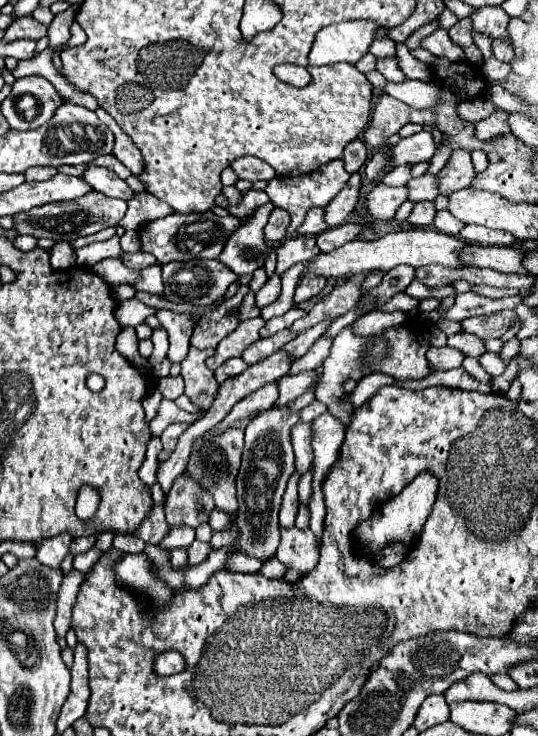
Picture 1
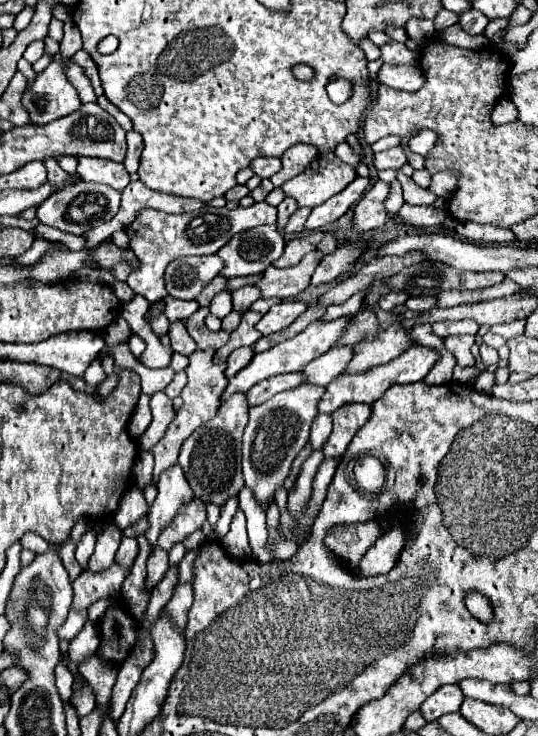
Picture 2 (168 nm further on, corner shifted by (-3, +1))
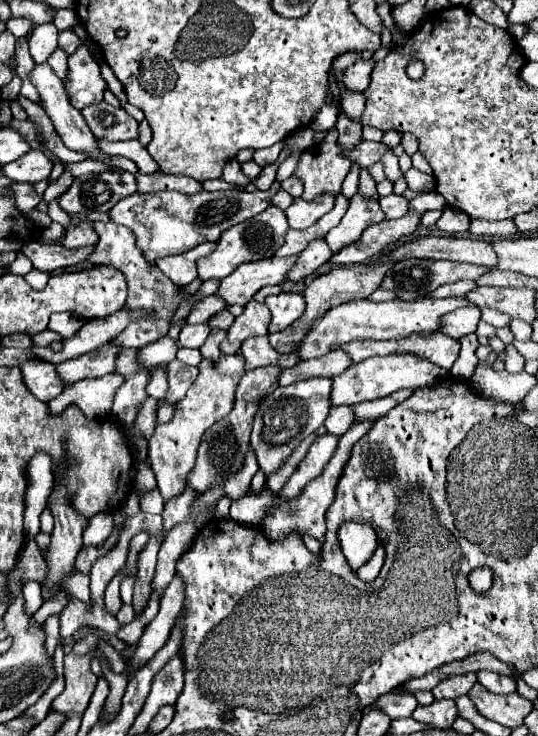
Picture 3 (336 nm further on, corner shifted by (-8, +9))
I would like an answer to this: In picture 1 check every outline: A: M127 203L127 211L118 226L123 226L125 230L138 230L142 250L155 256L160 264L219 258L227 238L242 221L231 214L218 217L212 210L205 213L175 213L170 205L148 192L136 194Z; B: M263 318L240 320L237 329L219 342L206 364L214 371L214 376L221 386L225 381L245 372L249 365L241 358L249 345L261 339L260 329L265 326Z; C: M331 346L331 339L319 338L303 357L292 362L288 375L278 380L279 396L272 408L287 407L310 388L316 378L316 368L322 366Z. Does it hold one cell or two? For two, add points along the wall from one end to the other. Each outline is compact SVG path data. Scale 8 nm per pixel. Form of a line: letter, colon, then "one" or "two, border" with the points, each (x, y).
A: two, border (173, 212), (161, 218), (150, 220), (137, 229)
B: two, border (240, 358), (232, 357), (225, 360), (214, 372)
C: two, border (315, 370), (301, 372), (288, 374)

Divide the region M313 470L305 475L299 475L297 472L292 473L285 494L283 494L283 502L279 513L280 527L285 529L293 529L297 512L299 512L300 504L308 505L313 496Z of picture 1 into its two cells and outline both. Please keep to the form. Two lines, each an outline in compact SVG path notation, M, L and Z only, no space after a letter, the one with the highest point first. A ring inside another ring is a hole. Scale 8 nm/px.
M313 470L305 473L305 475L300 475L298 482L298 498L300 504L308 505L309 501L311 501L311 498L313 496L312 479Z
M297 472L292 473L285 488L285 494L283 494L283 502L279 513L279 524L280 527L284 527L285 529L296 528L295 519L300 508L298 498L299 478L300 475Z

